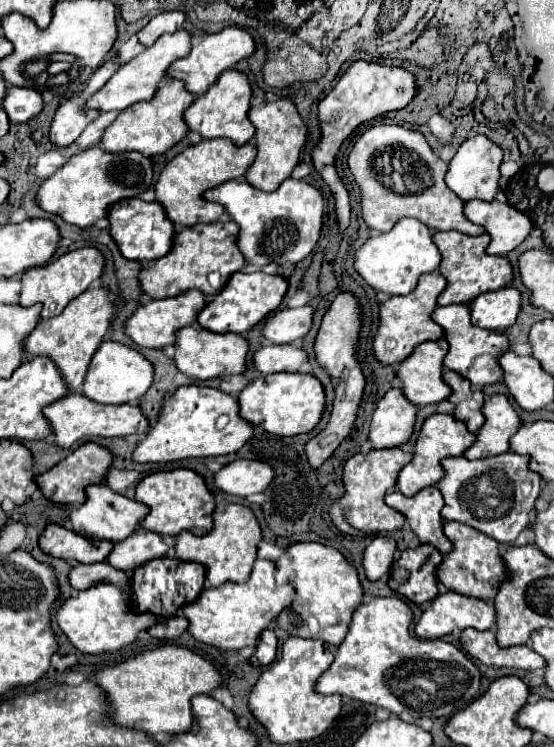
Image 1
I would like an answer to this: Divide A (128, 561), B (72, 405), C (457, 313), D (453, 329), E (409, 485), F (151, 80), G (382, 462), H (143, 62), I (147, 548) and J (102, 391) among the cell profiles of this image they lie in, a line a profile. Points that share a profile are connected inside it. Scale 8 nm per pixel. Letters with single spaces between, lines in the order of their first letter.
A I
B
C D
E
F H
G
J

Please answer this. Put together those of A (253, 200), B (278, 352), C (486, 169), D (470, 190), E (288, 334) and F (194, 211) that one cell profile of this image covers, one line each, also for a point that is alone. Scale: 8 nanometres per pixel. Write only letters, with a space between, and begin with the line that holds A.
A
B
C D
E
F

